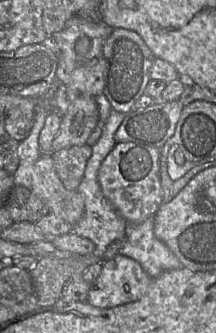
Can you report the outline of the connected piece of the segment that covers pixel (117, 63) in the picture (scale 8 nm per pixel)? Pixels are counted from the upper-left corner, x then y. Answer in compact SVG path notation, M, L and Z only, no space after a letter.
M115 28L103 45L103 57L106 60L104 94L114 110L128 114L151 80L149 71L155 55L137 32Z

